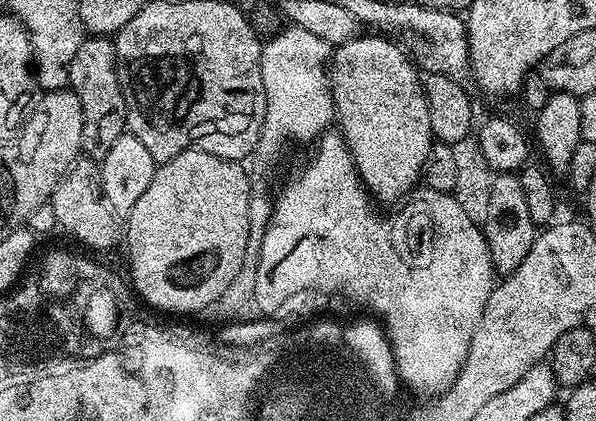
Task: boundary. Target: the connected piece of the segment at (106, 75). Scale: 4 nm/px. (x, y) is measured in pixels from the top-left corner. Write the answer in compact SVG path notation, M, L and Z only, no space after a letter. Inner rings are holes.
M87 36L72 63L68 65L65 78L70 89L81 100L83 127L81 128L82 153L91 160L101 160L113 148L117 136L127 130L127 105L115 67L115 43L107 36Z

